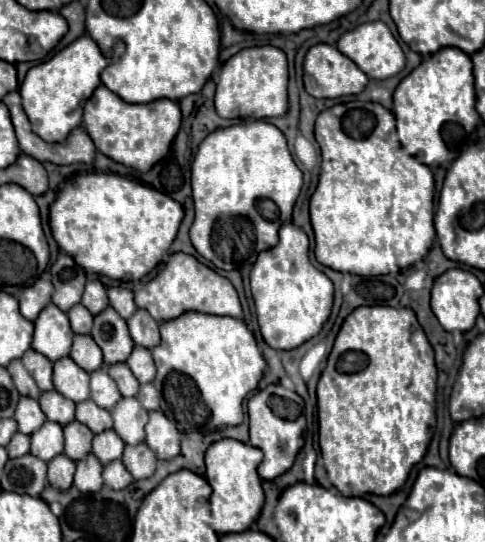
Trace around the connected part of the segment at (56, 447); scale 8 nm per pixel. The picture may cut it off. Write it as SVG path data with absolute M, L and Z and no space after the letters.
M44 421L44 425L30 437L32 437L30 453L42 461L50 461L52 457L64 451L64 433L62 427L58 427L58 423Z

